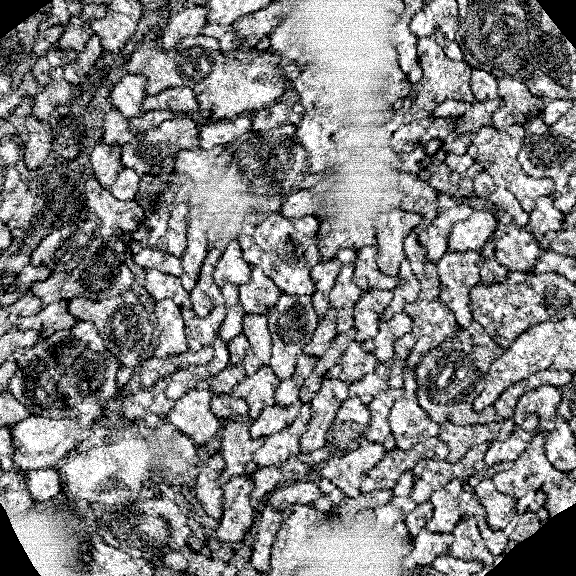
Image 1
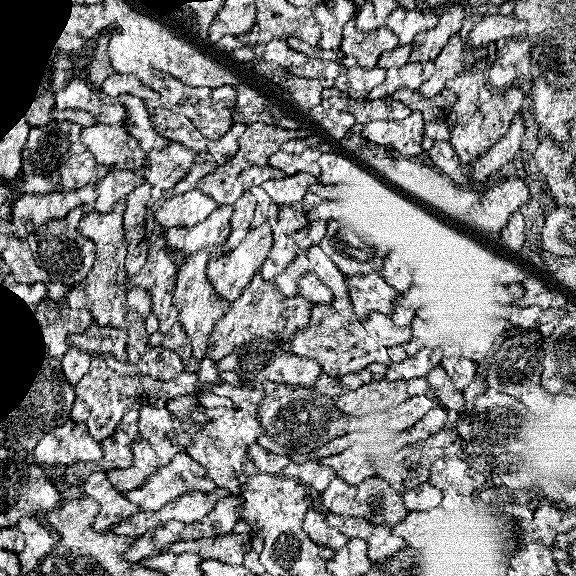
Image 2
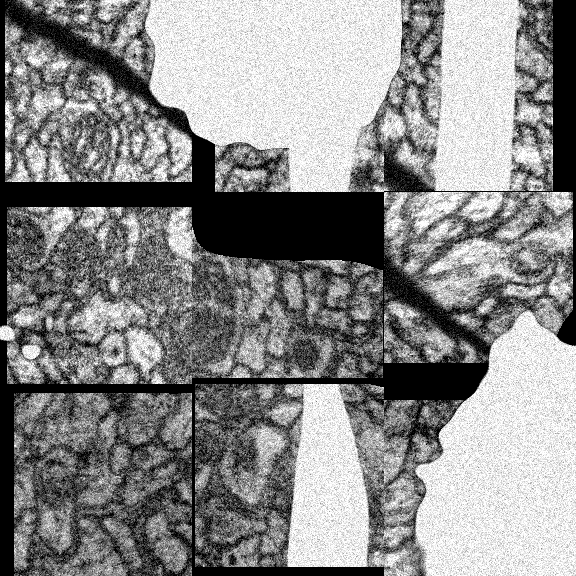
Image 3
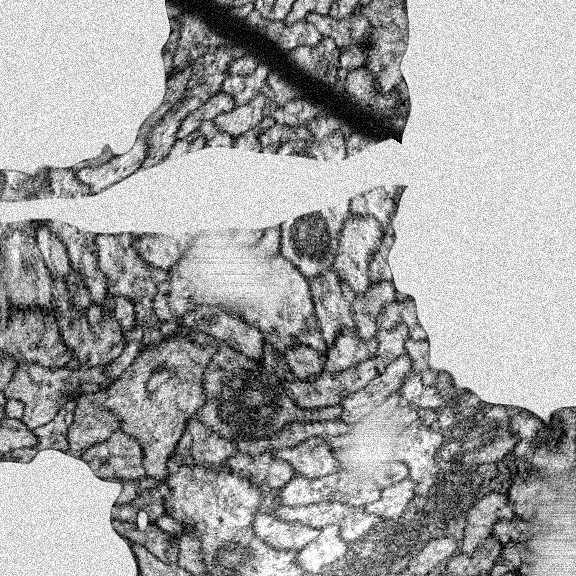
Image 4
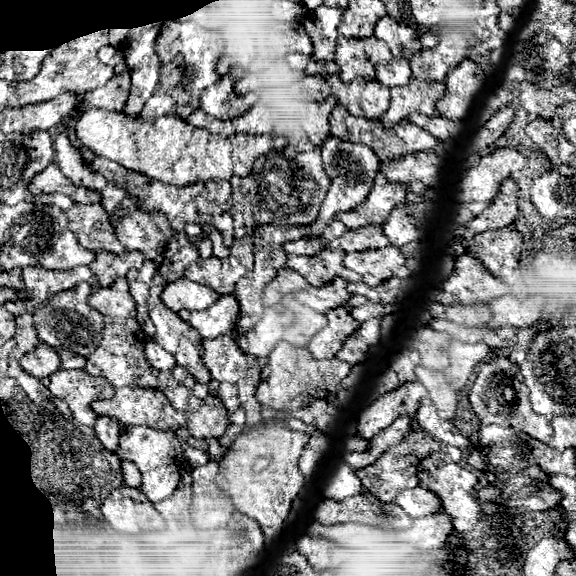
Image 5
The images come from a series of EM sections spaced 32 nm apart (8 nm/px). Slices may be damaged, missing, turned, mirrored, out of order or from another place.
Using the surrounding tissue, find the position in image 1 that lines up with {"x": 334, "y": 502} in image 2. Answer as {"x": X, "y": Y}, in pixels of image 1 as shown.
{"x": 180, "y": 128}

